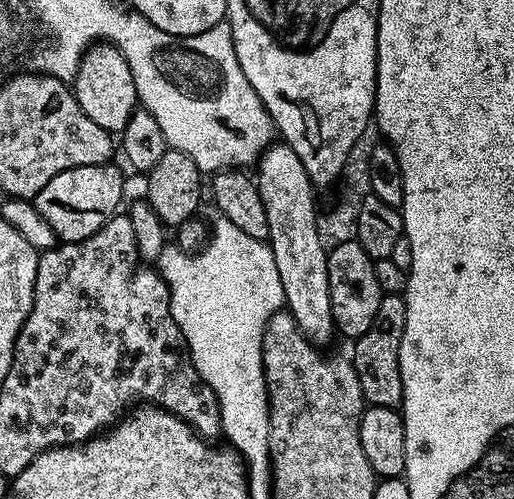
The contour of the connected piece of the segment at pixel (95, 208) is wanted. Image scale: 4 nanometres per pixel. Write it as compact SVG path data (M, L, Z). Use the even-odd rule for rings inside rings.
M115 164L105 166L86 166L85 168L69 168L41 192L37 192L33 199L37 212L41 214L53 228L56 239L63 242L80 242L93 232L101 229L109 219L120 213L123 202L123 174L115 167Z

